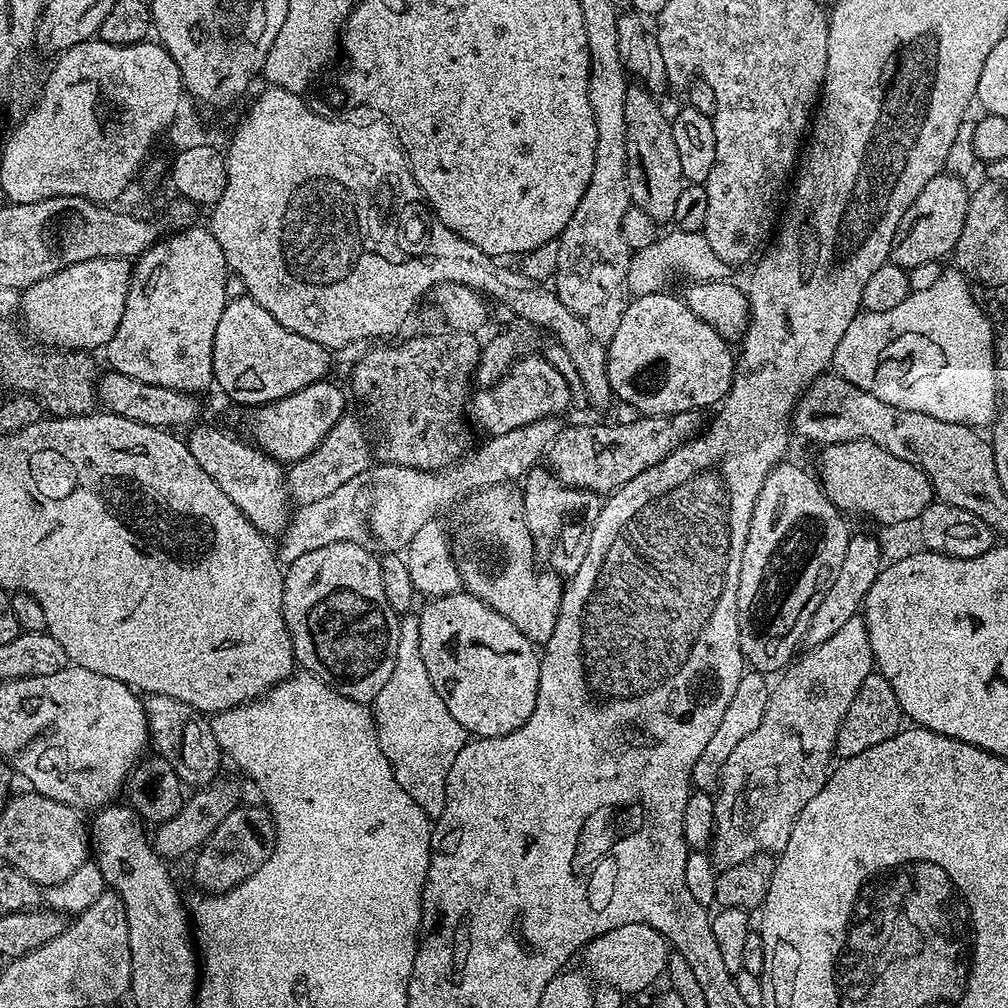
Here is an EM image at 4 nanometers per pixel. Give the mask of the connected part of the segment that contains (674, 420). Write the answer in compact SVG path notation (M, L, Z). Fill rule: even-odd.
M699 411L679 412L673 416L640 416L634 422L625 424L609 422L580 424L577 428L564 426L561 427L558 438L554 438L554 442L548 447L546 464L564 484L571 484L573 488L584 488L587 492L611 494L626 482L638 478L638 474L650 470L650 466L658 466L658 462L666 459L674 449L680 448L687 440L697 435L702 428L700 416Z

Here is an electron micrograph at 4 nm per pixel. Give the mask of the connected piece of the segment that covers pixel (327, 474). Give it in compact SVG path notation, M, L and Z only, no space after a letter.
M352 414L344 415L313 452L306 454L306 458L295 461L287 469L288 494L293 505L309 504L327 498L334 494L334 490L338 490L338 486L350 482L350 478L355 478L369 468L374 460L374 448L365 421L361 420Z

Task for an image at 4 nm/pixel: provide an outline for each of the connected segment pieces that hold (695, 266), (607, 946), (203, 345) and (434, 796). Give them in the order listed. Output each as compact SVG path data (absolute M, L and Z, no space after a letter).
M677 228L671 229L671 231L657 237L650 246L632 252L625 280L625 287L627 291L632 292L631 295L637 297L663 291L674 274L682 276L690 282L714 281L725 277L726 265L714 254L703 233L682 231Z
M627 924L595 936L583 949L582 957L588 963L587 971L600 984L609 984L625 994L636 994L632 992L646 991L659 976L661 979L665 975L669 951L668 940L658 930L645 924Z
M193 226L183 228L180 232L171 233L163 237L157 244L150 246L150 250L143 252L135 261L132 270L132 281L130 282L130 290L126 296L126 310L122 312L122 322L118 322L118 330L114 330L114 338L110 338L110 342L106 345L106 353L108 352L108 360L111 371L121 372L130 378L138 378L138 382L150 382L150 386L166 386L170 390L178 390L179 392L190 392L193 394L201 394L214 384L212 374L212 363L214 362L214 334L218 330L218 322L222 318L222 310L226 310L230 299L228 293L228 280L230 281L230 269L226 262L226 254L222 254L222 246L218 246L216 239L212 237L212 233L204 226Z
M407 613L400 619L398 651L391 678L372 703L373 720L383 756L390 762L398 784L435 820L445 809L446 777L458 751L468 741L468 733L439 697L421 652L419 615Z

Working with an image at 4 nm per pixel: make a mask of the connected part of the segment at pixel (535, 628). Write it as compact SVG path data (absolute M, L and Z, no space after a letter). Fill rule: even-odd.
M499 484L493 488L485 488L483 492L476 493L471 504L476 513L461 526L460 533L457 536L455 533L454 536L454 555L460 571L463 591L486 602L486 606L498 610L502 618L510 618L510 622L514 622L514 626L518 626L518 630L522 630L522 634L532 644L537 646L547 644L558 622L565 585L561 577L538 567L530 526L526 526L524 497L521 489L512 484Z

